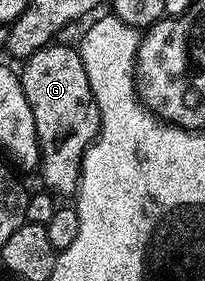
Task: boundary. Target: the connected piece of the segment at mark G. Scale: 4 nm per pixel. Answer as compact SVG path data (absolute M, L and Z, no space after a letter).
M59 43L39 48L23 61L21 68L24 69L19 69L18 75L37 127L40 143L38 175L44 179L43 187L71 197L82 179L80 163L84 161L84 151L100 135L100 108L94 102L90 78L86 78L86 66L82 66L79 51Z

